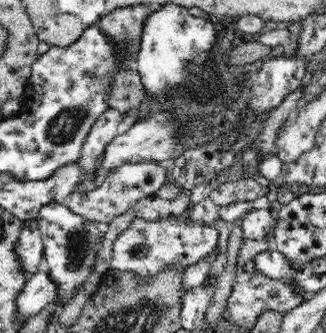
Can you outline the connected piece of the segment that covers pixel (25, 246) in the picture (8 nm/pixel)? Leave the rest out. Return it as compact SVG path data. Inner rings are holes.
M36 218L25 221L19 239L20 243L16 246L16 251L25 264L25 270L31 274L40 271L44 265L44 244L41 232L38 231Z

